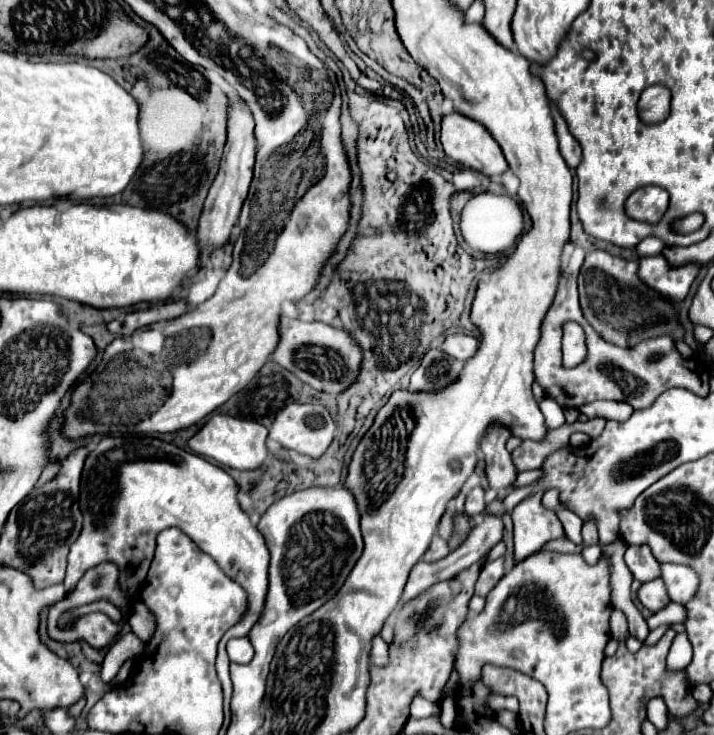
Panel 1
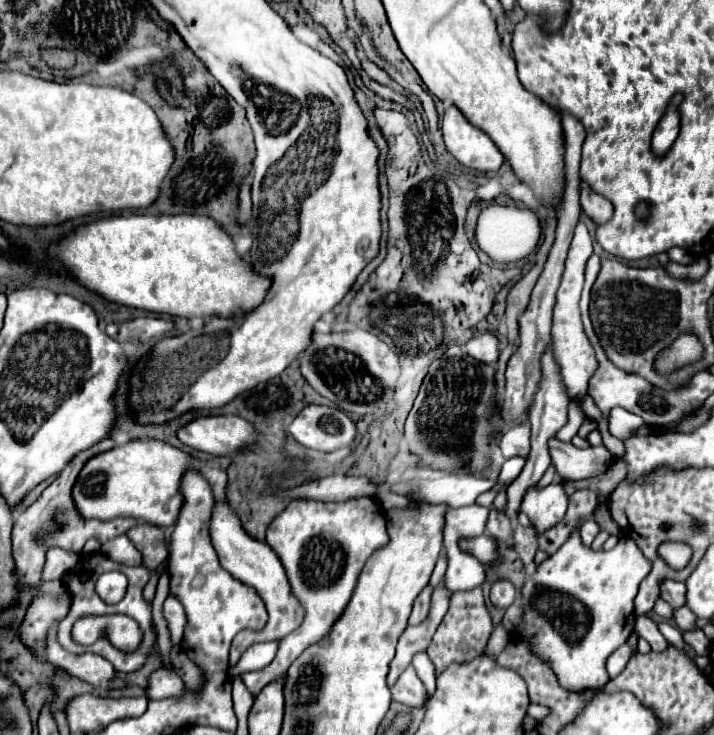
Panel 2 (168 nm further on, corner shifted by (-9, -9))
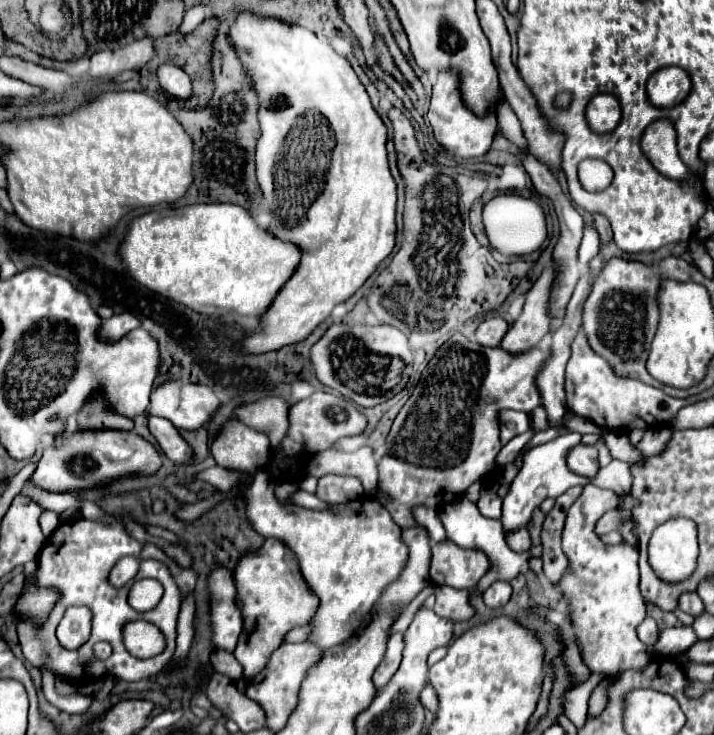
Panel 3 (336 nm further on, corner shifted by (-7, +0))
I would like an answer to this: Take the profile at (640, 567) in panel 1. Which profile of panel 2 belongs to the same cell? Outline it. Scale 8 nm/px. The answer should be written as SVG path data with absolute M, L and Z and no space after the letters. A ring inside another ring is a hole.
M662 580L660 582L660 598L666 600L672 608L678 608L684 604L684 592L686 586L676 580Z

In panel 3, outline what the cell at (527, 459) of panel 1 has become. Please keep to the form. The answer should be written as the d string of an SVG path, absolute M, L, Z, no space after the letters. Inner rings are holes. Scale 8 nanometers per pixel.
M512 409L500 411L500 441L502 441L502 445L506 445L512 437L524 433L528 427L530 427L530 421L524 411L512 411Z

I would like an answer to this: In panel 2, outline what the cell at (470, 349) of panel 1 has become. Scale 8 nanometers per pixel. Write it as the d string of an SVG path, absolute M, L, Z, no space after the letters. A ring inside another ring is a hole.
M484 332L478 334L474 338L470 338L464 346L466 354L470 354L472 358L476 358L478 362L486 362L486 364L494 364L498 360L498 340L494 334Z

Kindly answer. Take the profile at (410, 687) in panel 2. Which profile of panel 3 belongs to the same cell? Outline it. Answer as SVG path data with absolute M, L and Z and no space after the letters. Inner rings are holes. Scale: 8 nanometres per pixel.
M426 685L426 689L424 689L422 695L420 695L420 701L422 701L422 705L424 705L432 715L436 715L436 701L438 701L438 695L436 695L436 691L432 689L432 685Z

